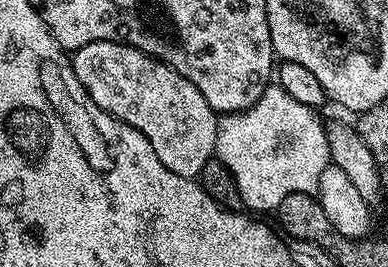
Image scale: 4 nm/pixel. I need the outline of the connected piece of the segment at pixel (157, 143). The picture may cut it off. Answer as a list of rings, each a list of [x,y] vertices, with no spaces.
[[[114,41],[82,45],[71,56],[72,68],[86,93],[106,113],[138,129],[158,153],[158,161],[187,179],[196,179],[216,154],[218,113],[202,93],[169,63],[136,47]]]

